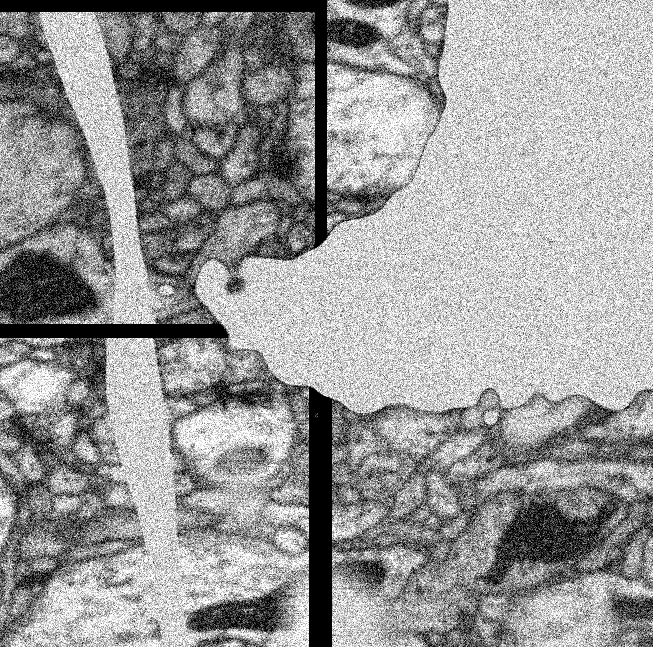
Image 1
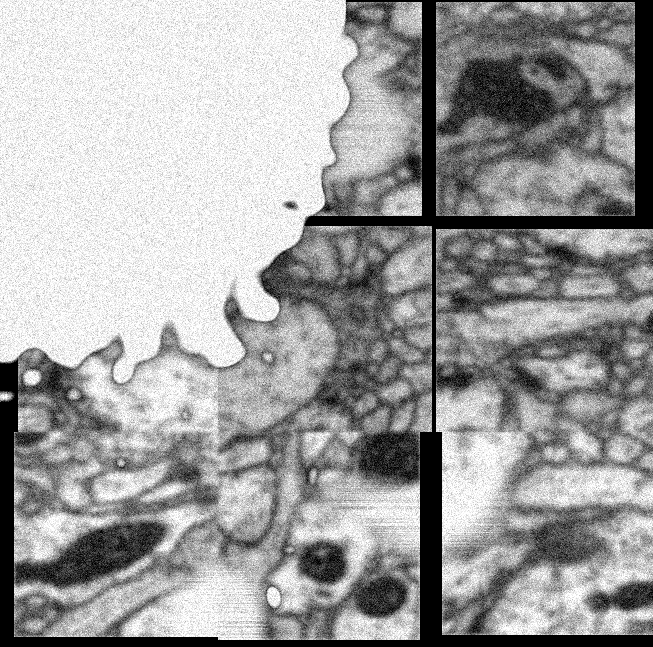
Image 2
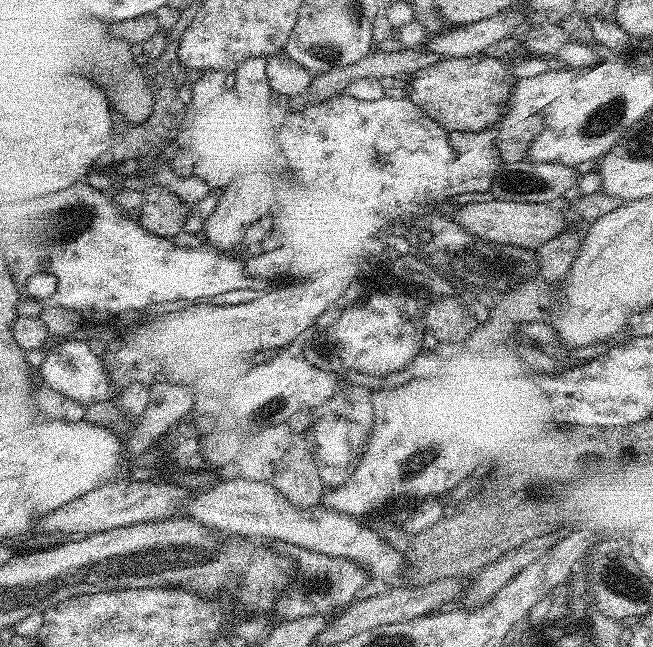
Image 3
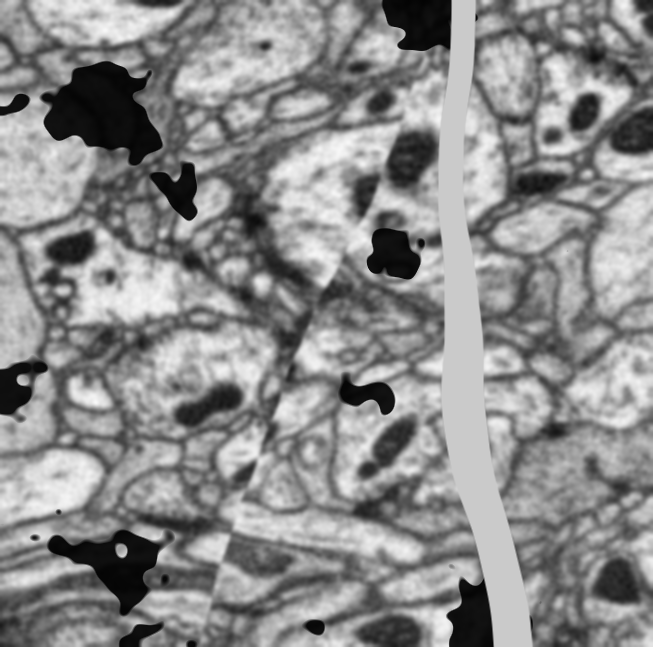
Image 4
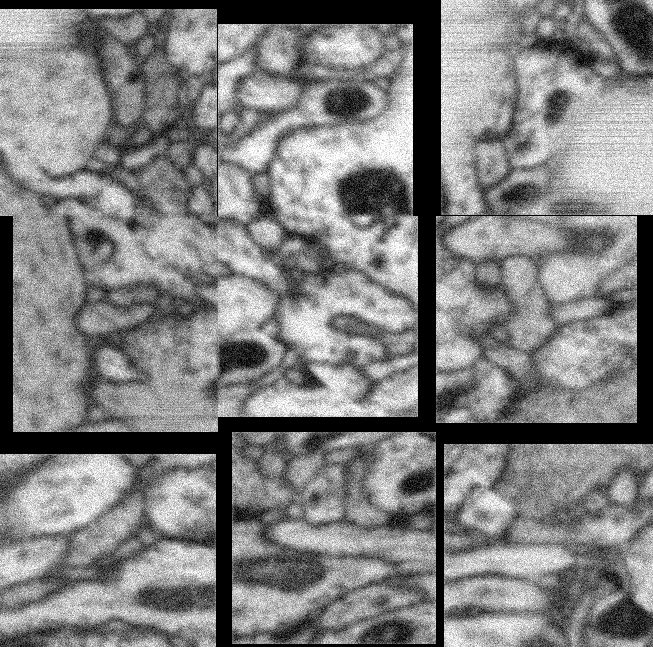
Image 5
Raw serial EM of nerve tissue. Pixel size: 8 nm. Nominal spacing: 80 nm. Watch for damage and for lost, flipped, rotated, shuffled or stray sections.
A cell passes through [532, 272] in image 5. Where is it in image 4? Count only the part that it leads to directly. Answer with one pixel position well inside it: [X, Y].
[569, 256]

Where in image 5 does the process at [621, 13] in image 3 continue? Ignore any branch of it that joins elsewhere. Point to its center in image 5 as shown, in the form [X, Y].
[628, 2]

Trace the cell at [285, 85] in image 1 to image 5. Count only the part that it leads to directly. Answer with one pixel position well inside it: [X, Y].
[264, 92]

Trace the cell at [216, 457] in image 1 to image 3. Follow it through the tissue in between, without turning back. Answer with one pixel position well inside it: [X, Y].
[269, 392]

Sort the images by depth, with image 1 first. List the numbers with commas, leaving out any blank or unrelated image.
1, 2, 3, 4, 5

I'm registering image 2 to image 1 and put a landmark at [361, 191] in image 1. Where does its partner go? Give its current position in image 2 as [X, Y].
[560, 246]

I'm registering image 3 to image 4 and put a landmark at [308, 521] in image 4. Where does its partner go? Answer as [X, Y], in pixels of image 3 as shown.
[323, 522]

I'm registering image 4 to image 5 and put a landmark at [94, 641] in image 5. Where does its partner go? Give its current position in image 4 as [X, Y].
[65, 616]

